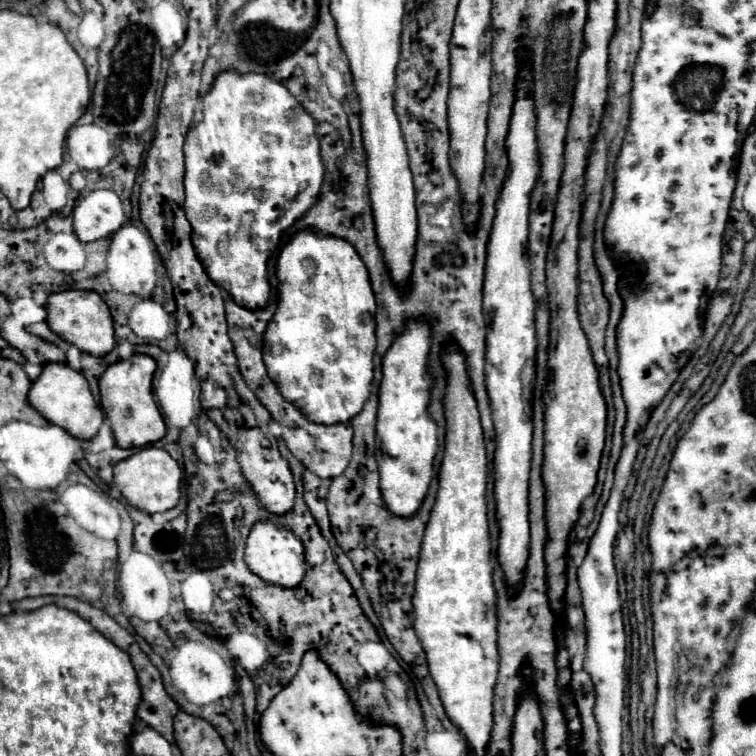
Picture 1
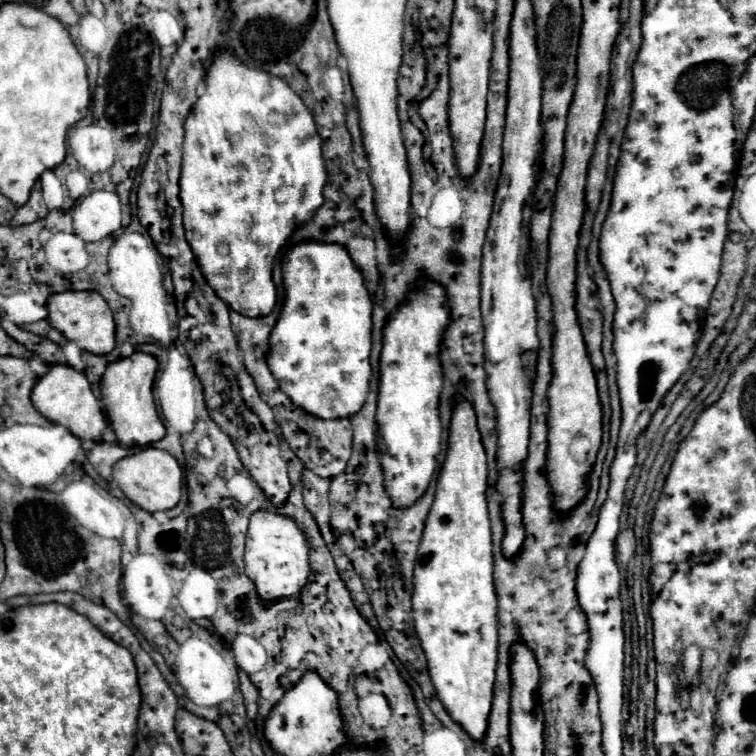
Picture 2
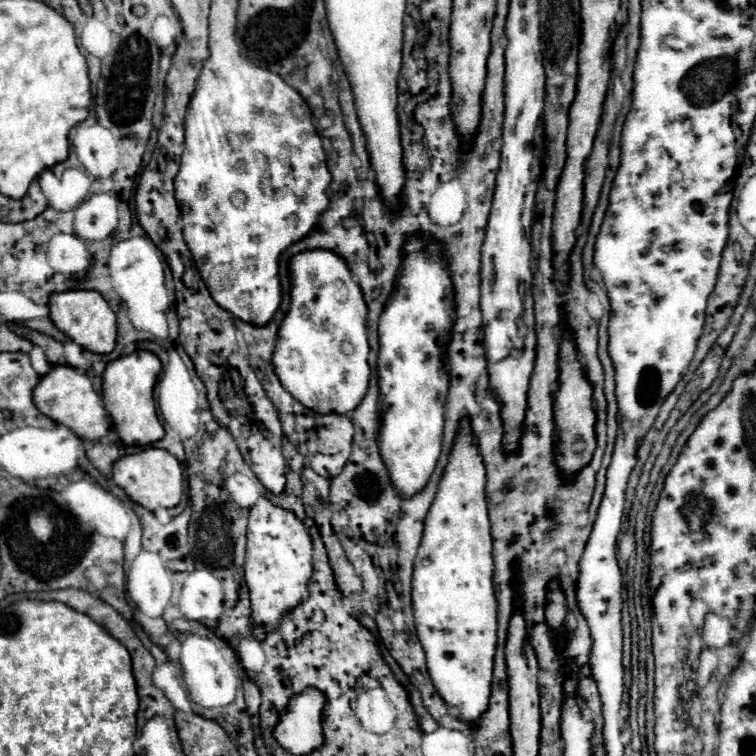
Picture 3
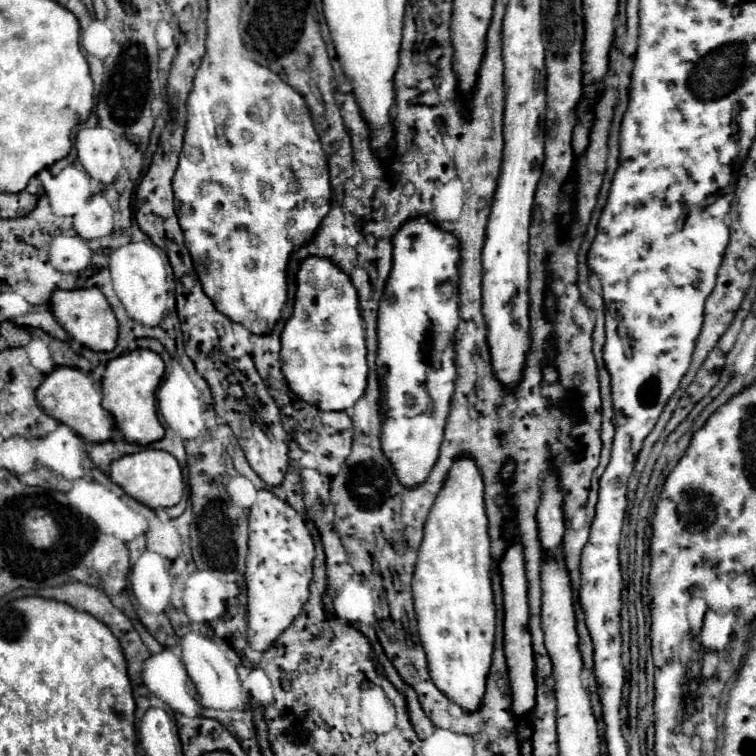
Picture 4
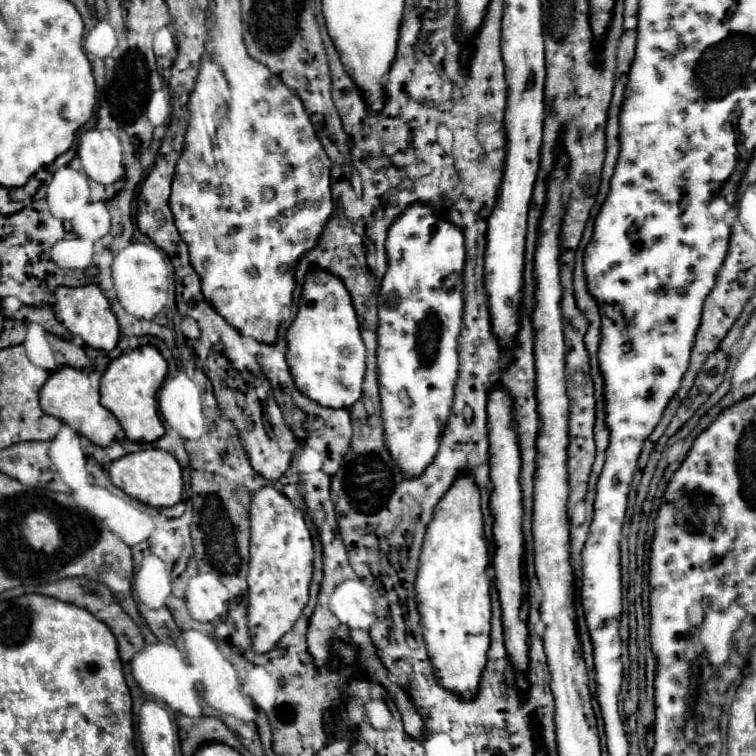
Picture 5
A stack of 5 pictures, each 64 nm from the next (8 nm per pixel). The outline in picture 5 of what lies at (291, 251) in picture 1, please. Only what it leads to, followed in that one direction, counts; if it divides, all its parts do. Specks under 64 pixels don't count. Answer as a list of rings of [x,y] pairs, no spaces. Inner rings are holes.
[[[326,270],[306,274],[302,304],[286,334],[286,360],[296,386],[312,400],[328,408],[350,408],[362,396],[366,372],[364,342],[352,306],[352,298],[342,280]]]

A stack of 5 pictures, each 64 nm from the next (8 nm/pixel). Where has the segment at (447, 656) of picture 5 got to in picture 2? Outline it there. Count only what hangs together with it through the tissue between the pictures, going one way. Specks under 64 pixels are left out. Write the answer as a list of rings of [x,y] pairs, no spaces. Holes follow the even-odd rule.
[[[460,400],[452,412],[448,454],[416,556],[412,614],[438,698],[474,740],[482,740],[488,726],[498,660],[486,476],[486,454],[476,426],[476,414],[468,400]]]

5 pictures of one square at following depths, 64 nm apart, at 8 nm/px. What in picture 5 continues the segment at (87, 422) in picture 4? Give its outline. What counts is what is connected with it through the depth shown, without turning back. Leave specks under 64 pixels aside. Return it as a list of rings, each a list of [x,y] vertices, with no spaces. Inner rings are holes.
[[[64,366],[64,368],[52,372],[48,382],[40,390],[40,406],[44,408],[44,412],[48,412],[50,416],[56,416],[64,424],[72,426],[76,432],[80,432],[82,436],[86,436],[90,442],[94,442],[98,446],[112,444],[120,432],[120,424],[118,424],[116,416],[112,416],[112,412],[108,412],[100,404],[98,388],[94,386],[90,372],[86,372],[86,370],[76,370],[76,368]]]

